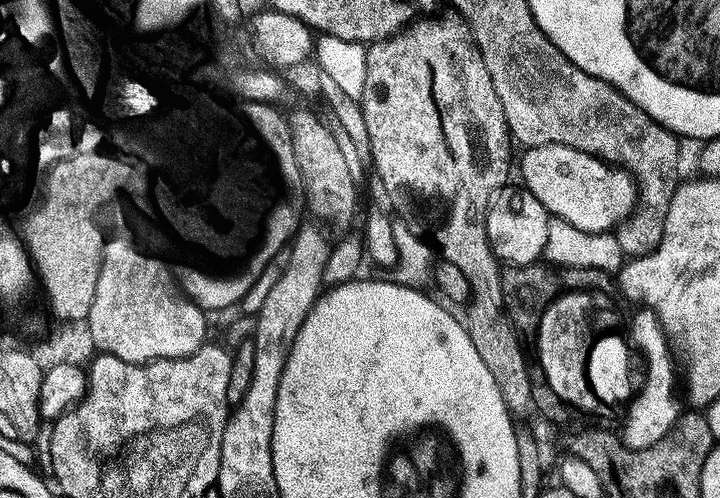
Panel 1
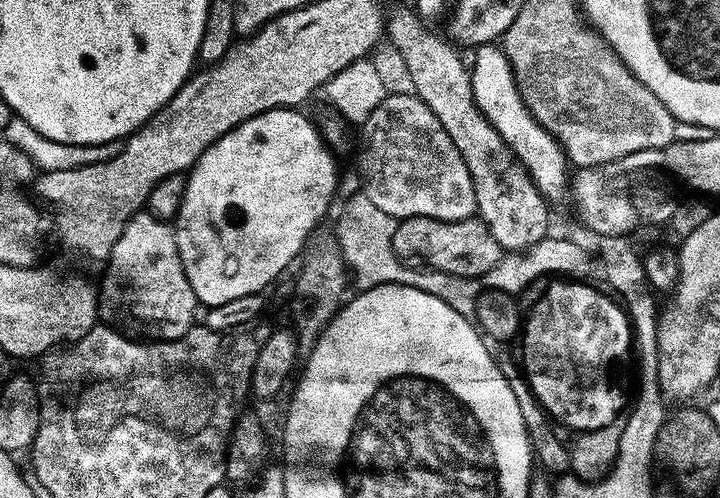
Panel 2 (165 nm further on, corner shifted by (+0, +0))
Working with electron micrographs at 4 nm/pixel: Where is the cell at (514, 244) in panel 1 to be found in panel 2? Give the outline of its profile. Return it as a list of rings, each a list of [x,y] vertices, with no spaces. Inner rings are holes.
[[[426,217],[406,219],[397,225],[394,248],[396,256],[405,262],[419,262],[425,269],[434,272],[449,272],[460,276],[463,280],[478,280],[490,274],[490,270],[497,268],[506,255],[504,249],[498,246],[494,234],[490,234],[488,227],[479,218],[458,222],[442,222]]]

